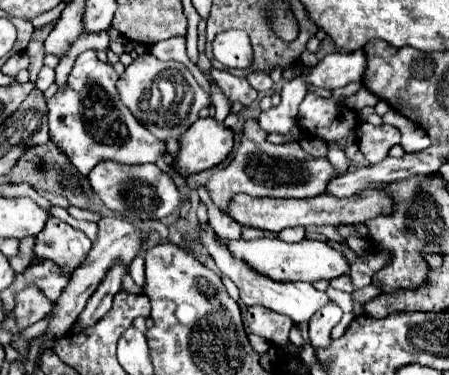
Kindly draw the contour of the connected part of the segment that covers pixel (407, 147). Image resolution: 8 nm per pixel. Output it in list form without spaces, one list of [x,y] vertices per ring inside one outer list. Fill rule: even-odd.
[[[388,110],[388,112],[382,116],[382,120],[384,120],[386,124],[396,126],[396,128],[400,130],[404,152],[422,152],[422,150],[426,150],[426,148],[430,146],[430,138],[426,136],[426,132],[422,132],[420,126],[416,126],[416,124],[412,124],[410,120],[402,118],[402,116],[396,114],[394,110]]]

